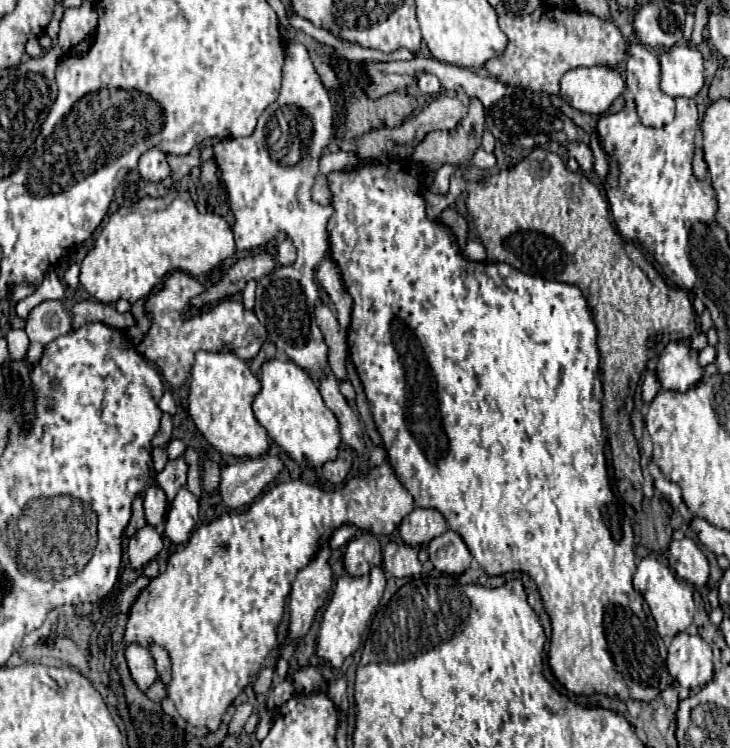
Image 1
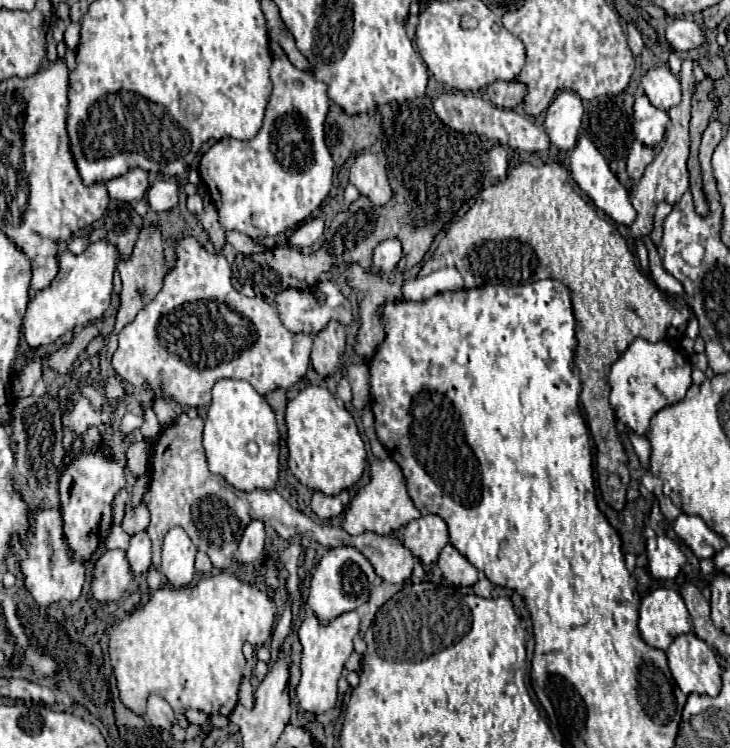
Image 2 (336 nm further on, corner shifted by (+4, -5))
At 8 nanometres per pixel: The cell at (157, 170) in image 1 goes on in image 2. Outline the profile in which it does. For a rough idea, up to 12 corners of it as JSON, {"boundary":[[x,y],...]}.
{"boundary":[[142,168],[106,182],[114,200],[142,200],[148,190],[148,174]]}

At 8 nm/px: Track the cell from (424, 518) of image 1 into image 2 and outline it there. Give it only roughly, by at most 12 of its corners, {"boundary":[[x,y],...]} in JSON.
{"boundary":[[436,514],[404,528],[402,542],[428,566],[448,544],[448,526]]}

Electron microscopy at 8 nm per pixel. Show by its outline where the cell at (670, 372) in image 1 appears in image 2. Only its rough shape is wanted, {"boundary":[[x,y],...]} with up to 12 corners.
{"boundary":[[636,338],[608,374],[616,420],[646,436],[690,388],[668,340]]}

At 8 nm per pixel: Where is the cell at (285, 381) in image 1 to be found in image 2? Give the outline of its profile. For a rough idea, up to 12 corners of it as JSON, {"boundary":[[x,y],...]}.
{"boundary":[[308,386],[286,408],[288,466],[310,490],[358,484],[352,414]]}

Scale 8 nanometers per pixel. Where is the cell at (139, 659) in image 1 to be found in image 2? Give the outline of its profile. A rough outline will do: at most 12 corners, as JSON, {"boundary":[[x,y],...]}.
{"boundary":[[148,698],[146,720],[170,732],[176,722],[170,704]]}

